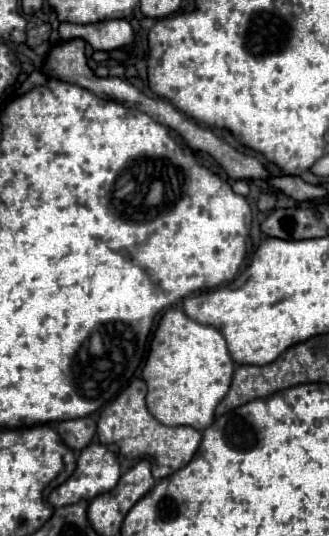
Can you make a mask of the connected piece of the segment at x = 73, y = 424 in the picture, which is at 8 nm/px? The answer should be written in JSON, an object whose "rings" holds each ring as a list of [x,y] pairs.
{"rings":[[[75,418],[75,420],[63,420],[59,422],[57,426],[57,432],[59,436],[63,438],[63,442],[79,452],[83,450],[95,436],[95,430],[97,430],[97,424],[91,420],[91,418]]]}

